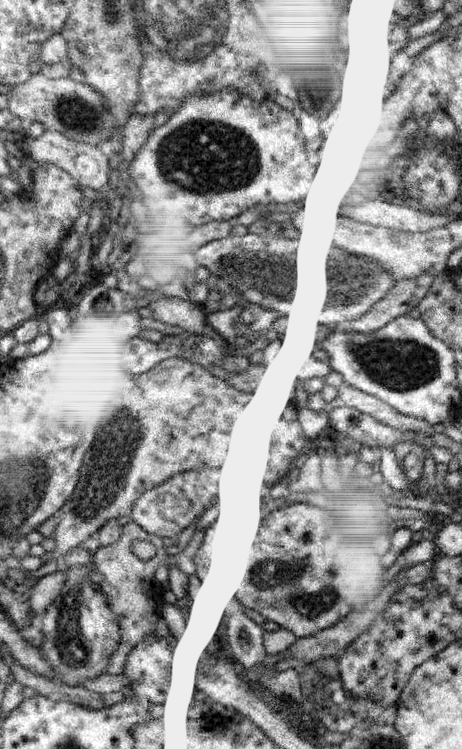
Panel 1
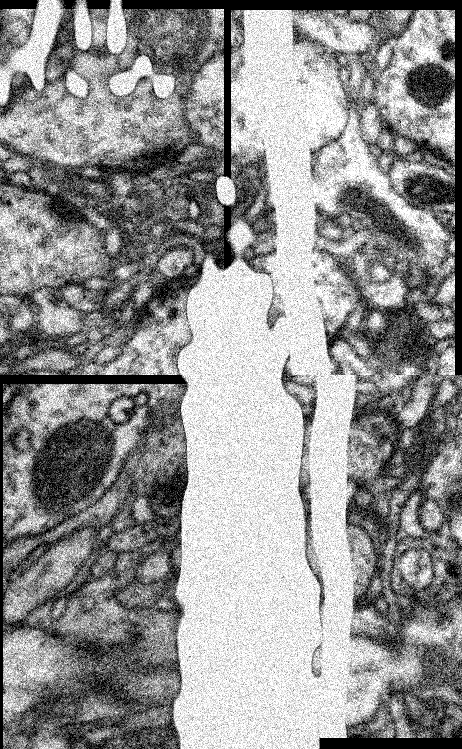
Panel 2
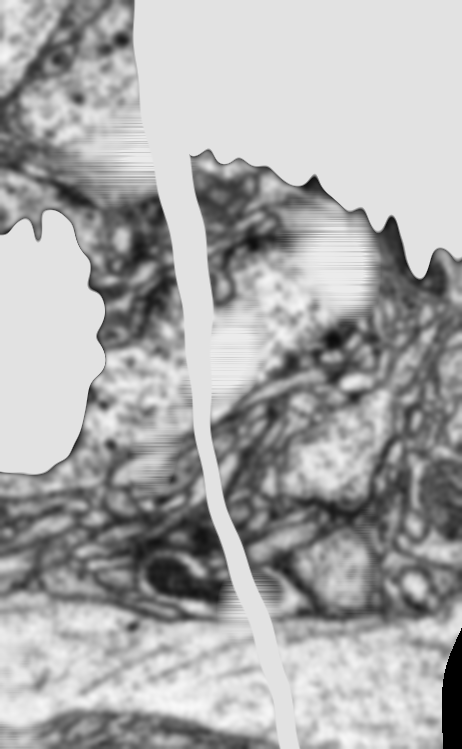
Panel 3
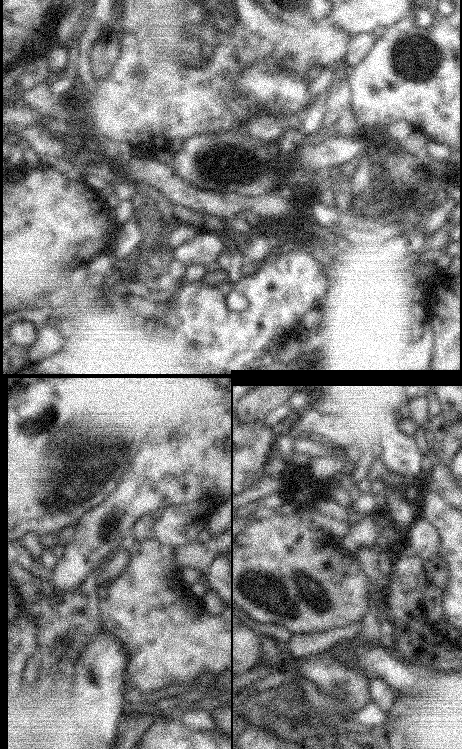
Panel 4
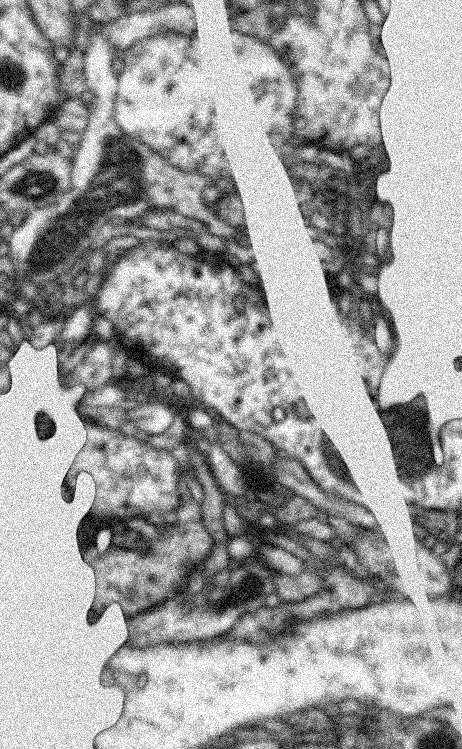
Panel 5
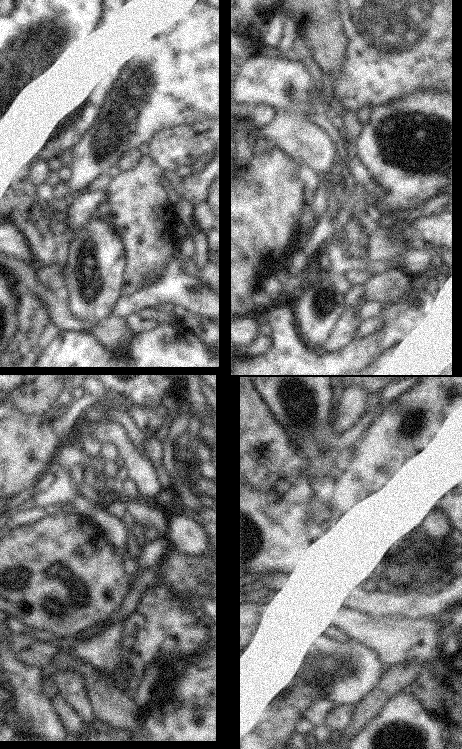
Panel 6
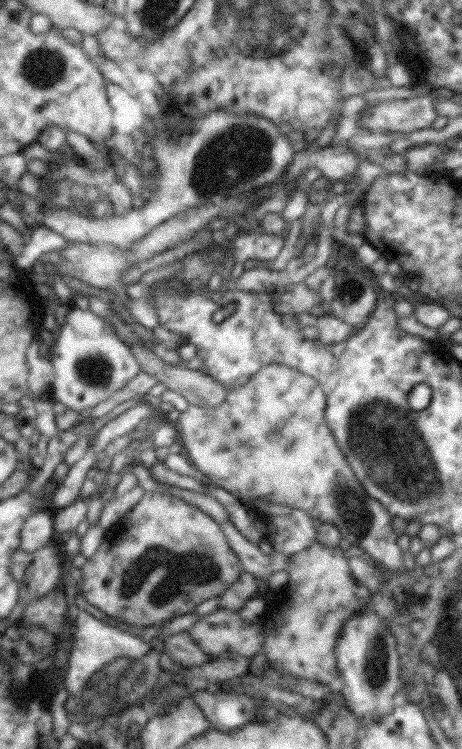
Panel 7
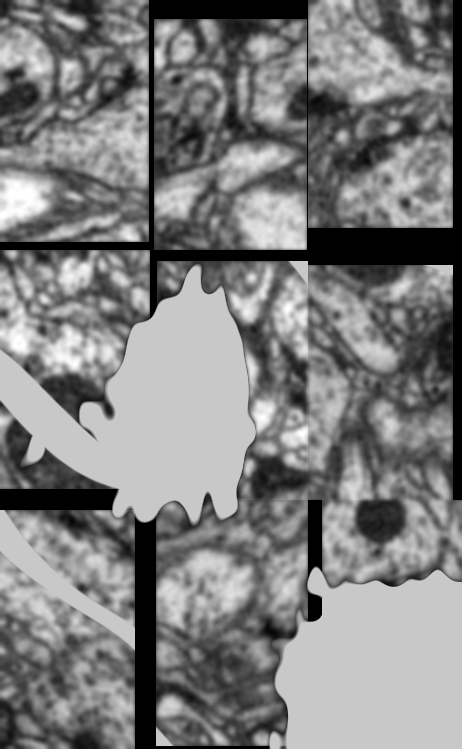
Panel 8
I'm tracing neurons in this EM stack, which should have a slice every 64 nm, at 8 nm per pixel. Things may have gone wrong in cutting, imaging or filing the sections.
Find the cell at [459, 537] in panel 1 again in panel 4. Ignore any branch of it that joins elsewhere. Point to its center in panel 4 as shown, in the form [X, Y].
[423, 539]

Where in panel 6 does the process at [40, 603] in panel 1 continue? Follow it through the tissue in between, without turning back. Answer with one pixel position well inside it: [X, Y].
[81, 214]

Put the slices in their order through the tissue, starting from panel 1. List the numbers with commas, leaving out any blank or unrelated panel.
1, 6, 7, 4, 8, 2, 5, 3

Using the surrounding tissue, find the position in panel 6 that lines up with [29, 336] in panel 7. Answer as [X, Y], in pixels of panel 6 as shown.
[459, 718]

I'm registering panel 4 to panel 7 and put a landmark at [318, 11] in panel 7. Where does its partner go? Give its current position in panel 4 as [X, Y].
[138, 13]

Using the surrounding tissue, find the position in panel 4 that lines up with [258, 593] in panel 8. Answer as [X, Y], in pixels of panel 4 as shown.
[218, 102]

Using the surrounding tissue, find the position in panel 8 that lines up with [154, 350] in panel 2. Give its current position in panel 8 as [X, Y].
[126, 601]

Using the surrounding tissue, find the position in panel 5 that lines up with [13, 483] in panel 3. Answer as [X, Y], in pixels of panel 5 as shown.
[434, 490]

